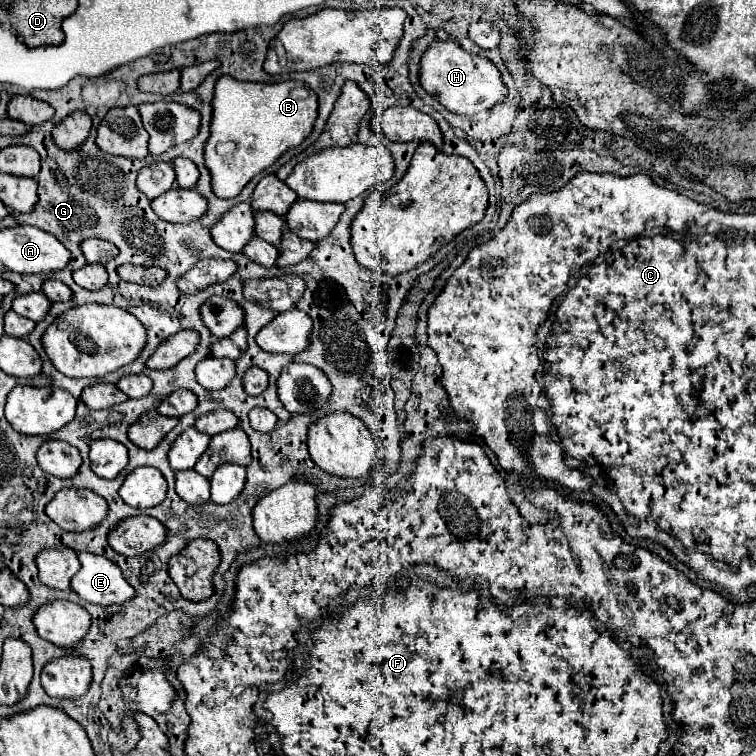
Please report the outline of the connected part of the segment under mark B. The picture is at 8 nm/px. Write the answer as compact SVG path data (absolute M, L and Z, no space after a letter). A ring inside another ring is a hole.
M221 75L215 83L213 91L213 119L211 119L211 135L205 143L205 165L211 173L211 189L221 199L231 199L239 195L239 191L265 167L277 161L285 151L297 147L303 143L303 139L311 133L313 123L317 119L317 95L301 85L299 81L283 81L283 83L249 83L249 81L237 81L229 75ZM221 141L233 141L237 145L235 153L229 157L221 157L215 151L215 145Z

